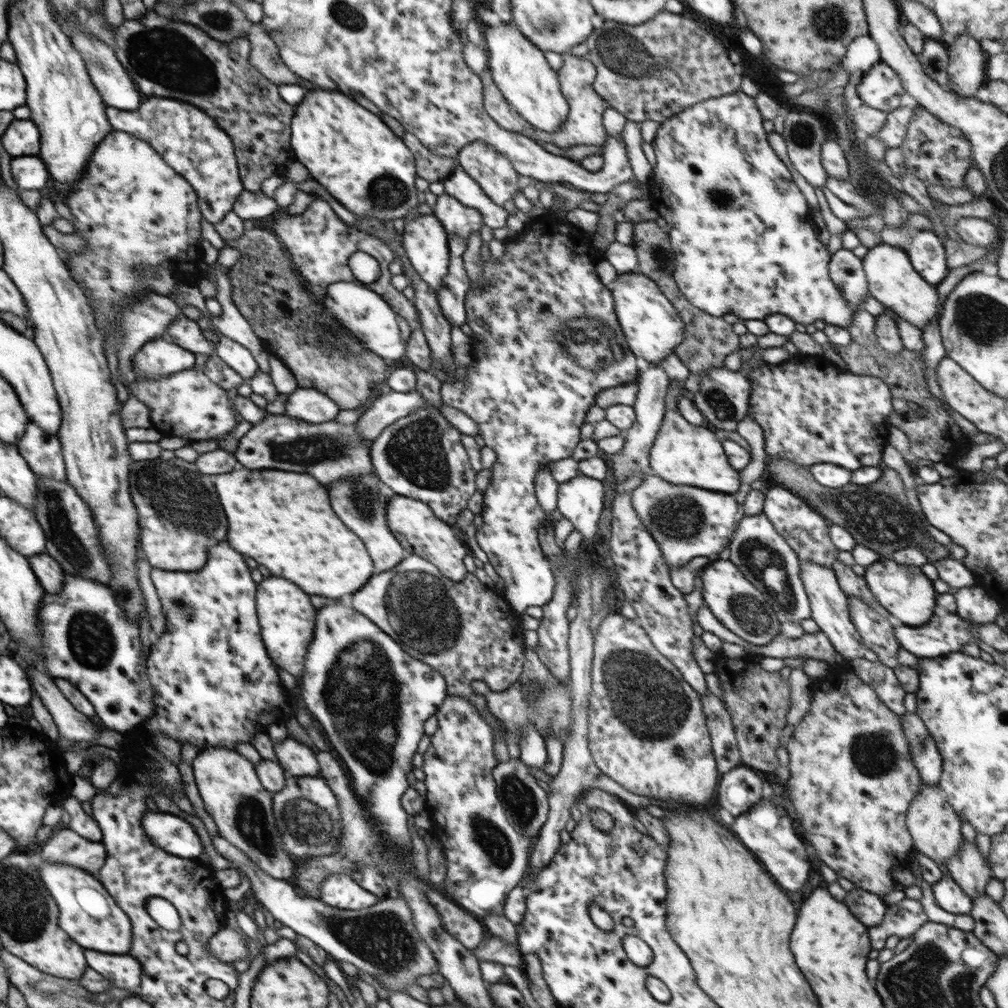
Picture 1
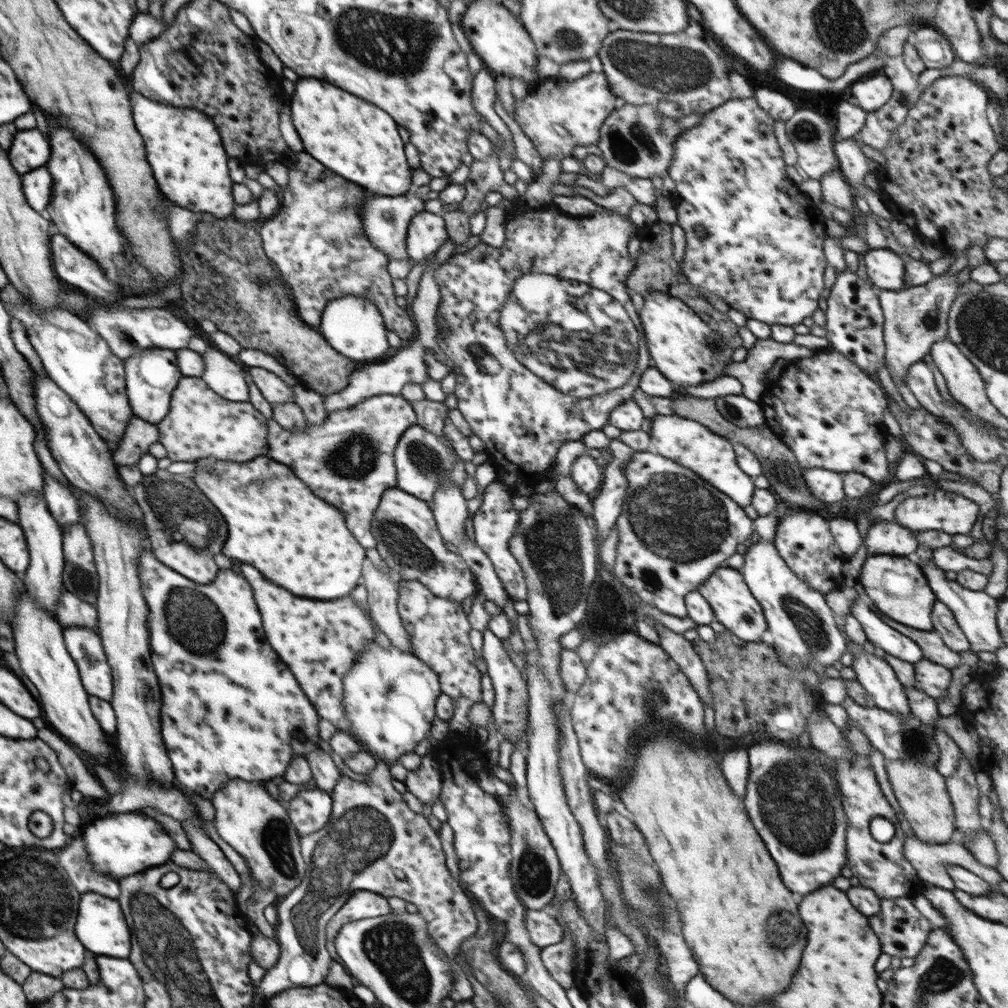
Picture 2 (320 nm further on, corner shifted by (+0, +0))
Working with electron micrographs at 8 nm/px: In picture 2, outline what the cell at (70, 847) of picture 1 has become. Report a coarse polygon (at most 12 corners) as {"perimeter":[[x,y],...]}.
{"perimeter":[[81,835],[58,860],[80,895],[116,900],[118,881],[93,869]]}

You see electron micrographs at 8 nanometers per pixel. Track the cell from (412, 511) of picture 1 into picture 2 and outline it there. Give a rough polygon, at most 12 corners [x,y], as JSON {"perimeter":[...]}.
{"perimeter":[[386,489],[375,547],[403,580],[462,602],[478,592],[430,505]]}

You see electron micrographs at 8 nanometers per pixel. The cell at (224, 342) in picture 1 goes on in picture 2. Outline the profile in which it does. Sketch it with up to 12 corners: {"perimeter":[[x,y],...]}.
{"perimeter":[[260,367],[248,372],[271,405],[294,402],[293,388]]}

